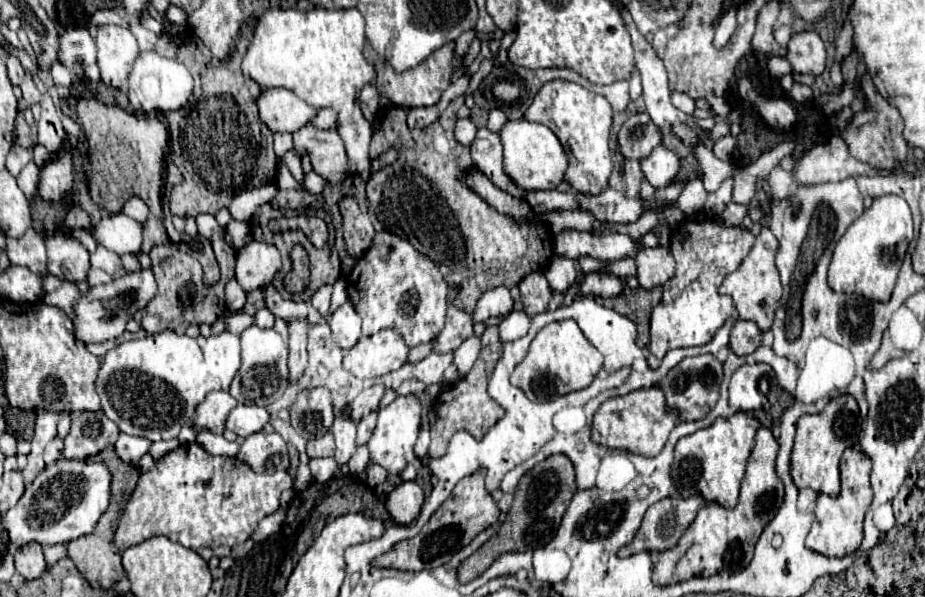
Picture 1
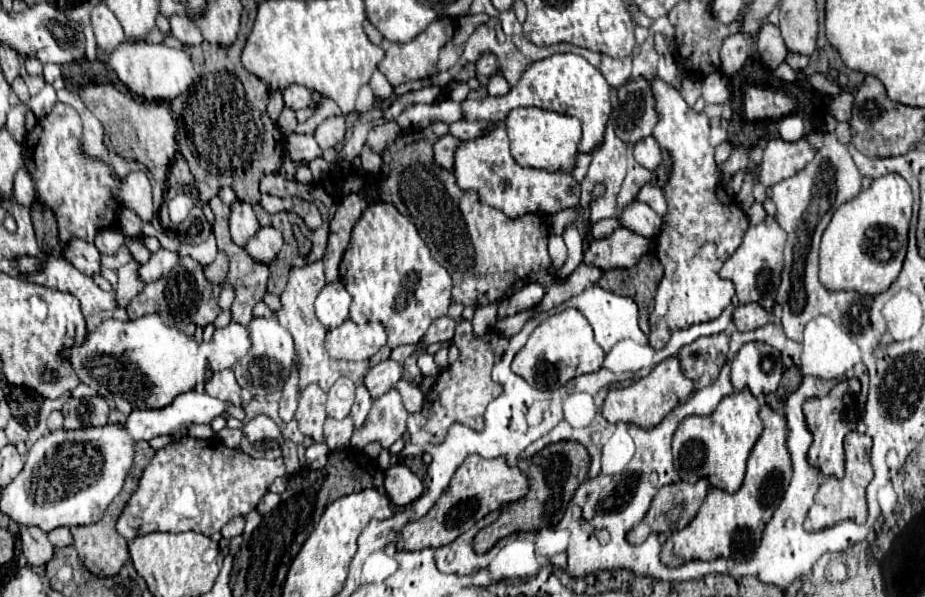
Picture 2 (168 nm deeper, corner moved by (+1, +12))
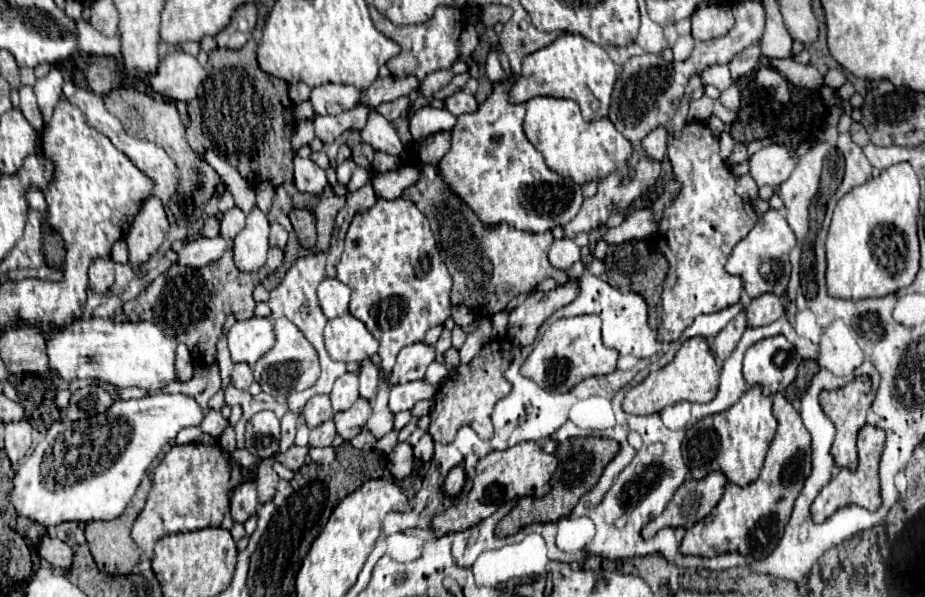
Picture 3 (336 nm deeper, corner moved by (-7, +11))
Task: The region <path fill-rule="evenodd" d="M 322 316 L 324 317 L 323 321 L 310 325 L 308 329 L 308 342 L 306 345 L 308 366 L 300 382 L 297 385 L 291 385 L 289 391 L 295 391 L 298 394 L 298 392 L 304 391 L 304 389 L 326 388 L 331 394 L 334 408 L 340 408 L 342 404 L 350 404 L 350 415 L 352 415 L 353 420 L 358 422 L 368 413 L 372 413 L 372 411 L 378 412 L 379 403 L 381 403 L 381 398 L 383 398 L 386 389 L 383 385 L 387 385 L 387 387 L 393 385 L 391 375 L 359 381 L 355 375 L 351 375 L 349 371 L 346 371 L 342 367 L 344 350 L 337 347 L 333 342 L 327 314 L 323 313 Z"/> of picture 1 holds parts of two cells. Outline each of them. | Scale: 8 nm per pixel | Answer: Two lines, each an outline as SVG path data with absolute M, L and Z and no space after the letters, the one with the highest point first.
M323 313L322 316L324 317L323 321L310 325L308 329L308 342L306 345L308 366L300 382L298 382L297 385L291 385L289 391L295 391L295 393L298 394L298 392L304 391L304 389L326 388L331 394L334 408L340 408L342 404L350 404L356 395L359 395L361 391L364 391L364 389L372 385L383 384L387 385L387 387L391 387L391 385L393 385L391 375L385 375L385 377L378 376L375 377L375 379L363 379L363 381L359 381L355 375L351 375L349 371L346 371L346 369L342 367L344 350L337 347L333 342L327 314Z
M375 384L356 395L355 399L350 402L350 415L352 415L352 419L358 422L368 413L372 413L372 411L378 412L379 403L381 403L385 389L383 384Z

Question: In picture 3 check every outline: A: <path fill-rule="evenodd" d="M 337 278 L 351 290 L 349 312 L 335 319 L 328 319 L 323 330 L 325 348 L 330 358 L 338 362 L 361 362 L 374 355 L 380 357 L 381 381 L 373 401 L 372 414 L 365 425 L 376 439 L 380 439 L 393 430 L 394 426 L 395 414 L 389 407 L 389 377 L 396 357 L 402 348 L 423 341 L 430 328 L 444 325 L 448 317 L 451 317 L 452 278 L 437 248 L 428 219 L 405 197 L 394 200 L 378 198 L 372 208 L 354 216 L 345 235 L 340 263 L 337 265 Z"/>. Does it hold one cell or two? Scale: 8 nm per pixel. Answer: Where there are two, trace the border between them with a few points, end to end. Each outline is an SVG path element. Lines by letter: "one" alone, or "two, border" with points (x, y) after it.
A: two, border (348, 312), (359, 319), (378, 342), (377, 354)

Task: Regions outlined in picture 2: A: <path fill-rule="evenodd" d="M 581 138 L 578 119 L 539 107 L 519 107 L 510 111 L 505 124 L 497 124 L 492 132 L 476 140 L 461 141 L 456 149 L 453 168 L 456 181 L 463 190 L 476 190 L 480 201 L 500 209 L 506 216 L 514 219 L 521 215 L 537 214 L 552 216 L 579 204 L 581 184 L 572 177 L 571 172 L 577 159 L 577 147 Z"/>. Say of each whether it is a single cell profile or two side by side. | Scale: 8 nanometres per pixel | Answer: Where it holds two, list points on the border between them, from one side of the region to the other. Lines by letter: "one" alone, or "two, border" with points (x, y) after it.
A: two, border (505, 124), (509, 151), (521, 166), (570, 173)

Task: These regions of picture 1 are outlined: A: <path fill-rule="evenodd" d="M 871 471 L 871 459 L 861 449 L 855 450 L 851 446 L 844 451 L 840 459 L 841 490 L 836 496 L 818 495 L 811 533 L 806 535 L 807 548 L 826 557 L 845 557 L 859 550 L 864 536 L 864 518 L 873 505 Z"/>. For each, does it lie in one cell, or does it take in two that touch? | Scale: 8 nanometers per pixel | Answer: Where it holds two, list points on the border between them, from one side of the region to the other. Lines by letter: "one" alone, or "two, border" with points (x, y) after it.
A: one

